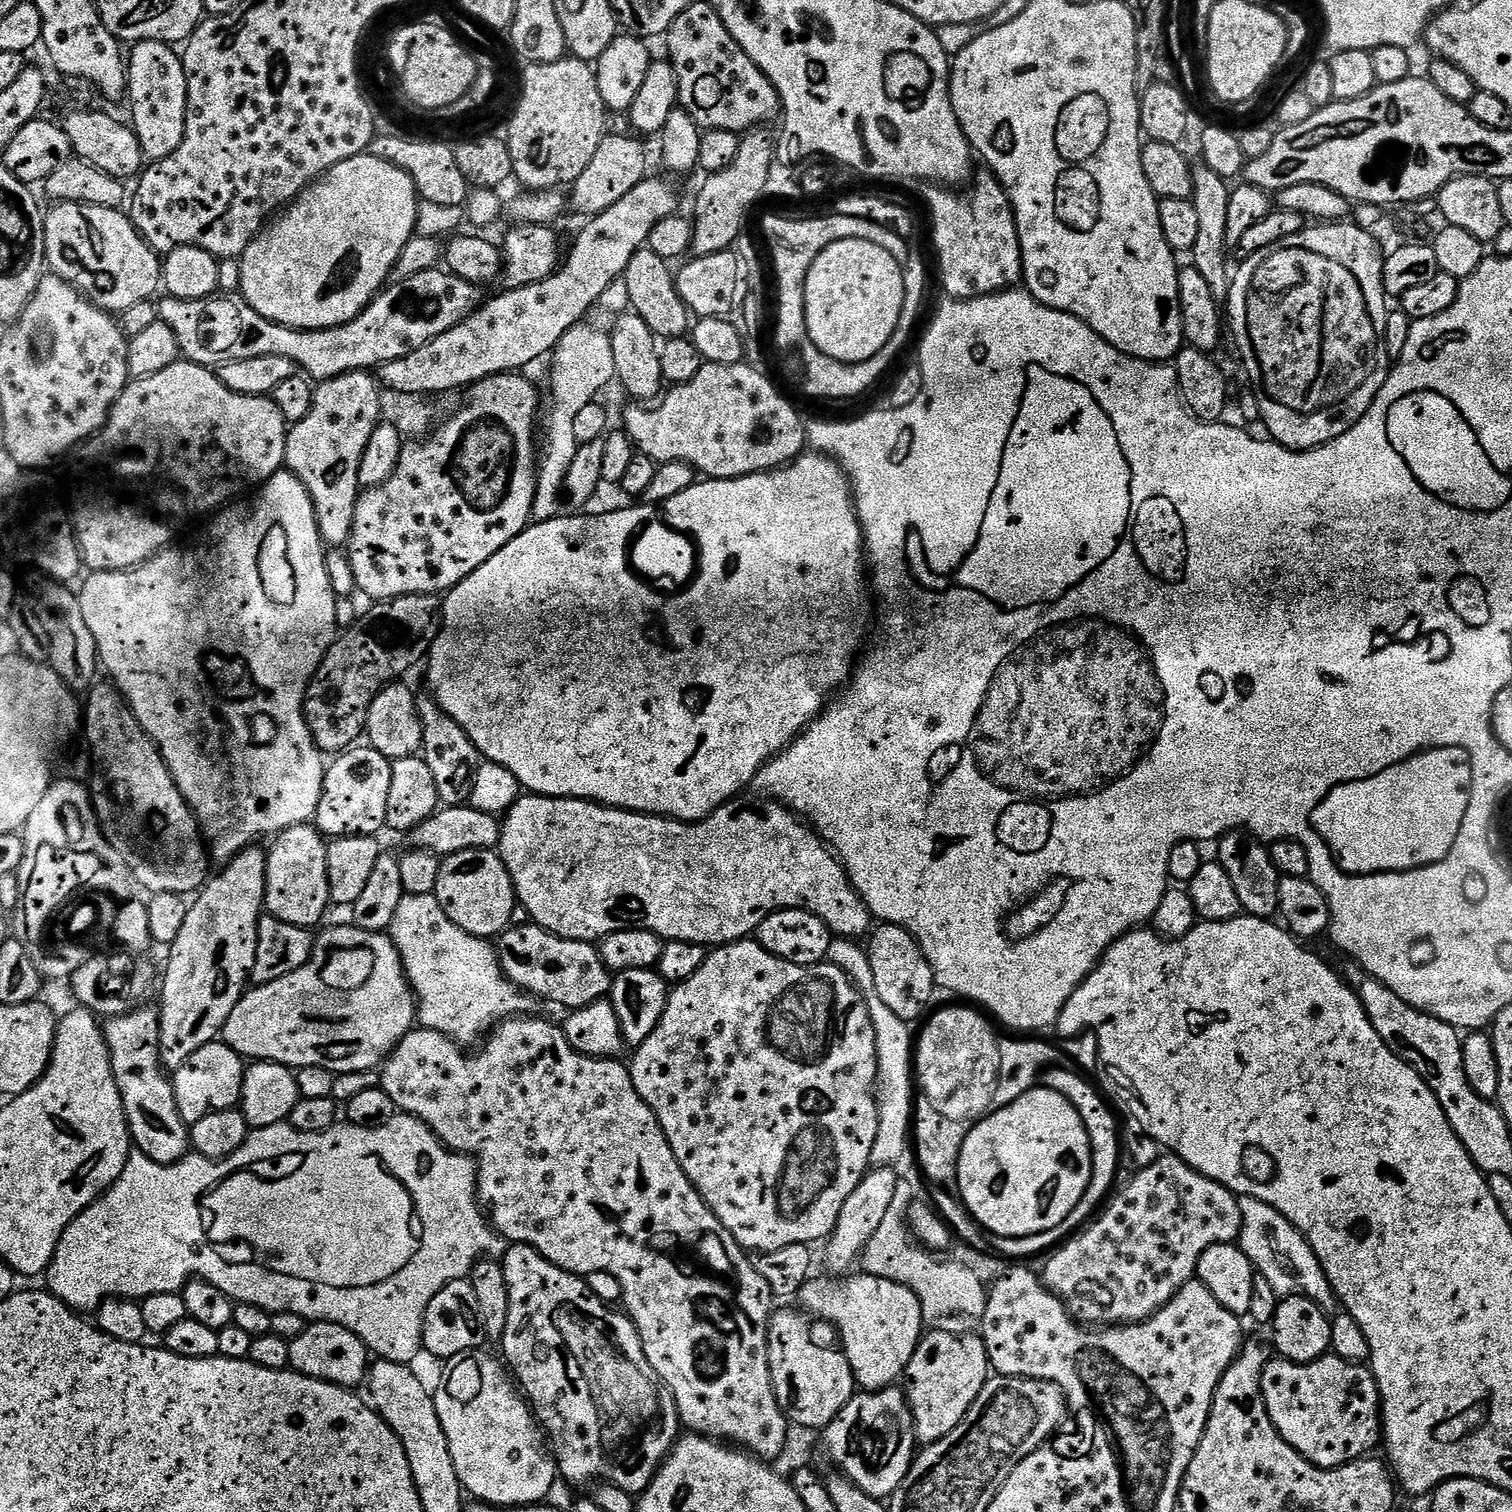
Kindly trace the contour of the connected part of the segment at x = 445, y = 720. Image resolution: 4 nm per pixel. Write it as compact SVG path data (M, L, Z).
M421 699L419 705L424 734L422 755L426 766L434 774L434 778L430 781L431 787L436 787L433 789L435 795L440 797L441 805L467 805L470 794L474 790L474 778L482 763L480 751L466 734L466 730L462 730L462 726L458 726L458 722L454 722L454 718L450 718L450 714L435 699Z

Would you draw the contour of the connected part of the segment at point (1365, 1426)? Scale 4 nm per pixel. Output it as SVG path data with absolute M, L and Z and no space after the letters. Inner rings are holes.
M1329 1354L1318 1358L1309 1364L1295 1364L1283 1358L1269 1359L1268 1364L1264 1367L1262 1374L1262 1394L1266 1402L1266 1410L1272 1419L1272 1425L1278 1430L1278 1434L1284 1441L1294 1450L1298 1450L1298 1454L1302 1454L1312 1464L1317 1464L1320 1468L1340 1468L1344 1464L1349 1464L1351 1460L1359 1460L1367 1457L1368 1452L1375 1444L1379 1445L1382 1440L1382 1413L1380 1410L1380 1391L1376 1385L1376 1380L1372 1377L1371 1367L1364 1364L1351 1364L1348 1360L1343 1360L1340 1356Z

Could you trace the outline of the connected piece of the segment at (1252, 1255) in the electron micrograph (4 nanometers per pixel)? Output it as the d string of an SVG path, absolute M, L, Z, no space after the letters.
M1239 1197L1242 1210L1242 1230L1239 1246L1248 1255L1252 1267L1259 1275L1274 1286L1277 1297L1305 1296L1313 1300L1318 1307L1332 1310L1337 1307L1336 1293L1333 1292L1314 1250L1308 1245L1308 1239L1287 1220L1274 1206L1258 1202L1258 1198Z

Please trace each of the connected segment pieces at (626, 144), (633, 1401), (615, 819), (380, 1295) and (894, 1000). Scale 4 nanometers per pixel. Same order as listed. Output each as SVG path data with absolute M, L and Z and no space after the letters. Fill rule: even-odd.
M607 133L598 146L593 161L572 185L571 205L573 202L575 208L586 214L585 216L602 213L624 198L638 182L644 180L648 174L647 168L648 156L640 141L622 134Z
M512 1244L503 1253L502 1263L506 1274L506 1286L510 1294L510 1314L506 1318L506 1330L502 1341L505 1356L503 1359L510 1369L511 1375L518 1381L519 1387L532 1409L533 1416L536 1417L550 1441L550 1451L556 1461L559 1475L563 1479L565 1476L572 1484L588 1484L591 1480L596 1480L595 1482L613 1484L633 1494L645 1492L657 1472L660 1471L660 1465L667 1460L669 1452L677 1443L682 1432L682 1425L672 1391L662 1382L662 1378L654 1370L654 1366L650 1366L636 1325L623 1311L613 1310L609 1305L603 1304L590 1290L587 1279L575 1276L572 1272L567 1272L556 1264L552 1264L537 1248L531 1248L529 1244Z
M521 795L515 806L503 817L498 851L510 878L516 887L519 907L529 912L531 923L538 924L547 932L567 940L587 940L599 942L605 936L621 932L623 928L645 928L659 936L661 940L681 940L705 946L734 944L737 940L747 940L756 928L770 914L782 908L805 908L810 914L822 918L831 930L833 937L867 937L874 924L874 917L864 904L863 898L848 881L848 872L839 856L821 840L816 829L797 816L781 801L771 798L744 800L737 798L723 804L716 812L711 812L705 820L685 822L670 820L667 816L648 816L645 812L625 812L622 808L608 808L604 804L593 804L591 800L574 800L567 796Z
M398 1114L393 1120L386 1122L386 1126L337 1126L322 1134L302 1134L302 1130L294 1130L291 1123L285 1122L255 1129L239 1150L225 1160L215 1162L205 1156L189 1154L183 1156L177 1164L159 1164L146 1158L146 1154L133 1151L112 1187L103 1196L99 1196L85 1212L78 1214L78 1218L74 1218L70 1226L66 1226L58 1242L58 1250L54 1250L52 1265L46 1273L46 1288L73 1312L92 1314L109 1298L139 1302L145 1296L180 1292L188 1285L189 1280L199 1278L210 1282L212 1286L218 1286L218 1290L222 1290L222 1294L229 1296L236 1304L262 1306L262 1310L270 1313L298 1314L309 1322L337 1324L354 1333L368 1347L373 1357L411 1365L412 1359L421 1355L424 1346L422 1328L430 1298L434 1298L434 1294L438 1294L438 1290L445 1288L452 1280L471 1277L477 1260L499 1257L505 1248L505 1241L482 1211L478 1199L478 1169L475 1159L471 1155L446 1148L418 1117ZM196 1208L200 1208L205 1222L208 1223L204 1232L196 1232Z
M881 923L879 927L871 933L866 944L870 967L874 972L876 993L896 1016L906 1023L913 1023L927 1010L932 995L938 992L936 975L933 974L924 951L920 949L919 942L908 931L897 924Z

